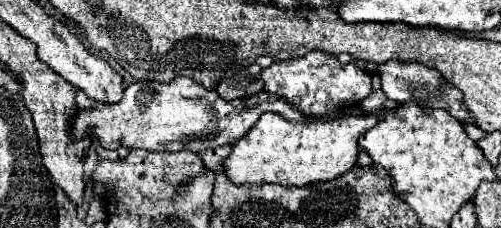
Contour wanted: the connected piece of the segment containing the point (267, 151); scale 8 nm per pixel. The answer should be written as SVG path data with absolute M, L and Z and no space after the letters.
M359 106L345 110L345 116L343 116L343 118L331 118L329 122L327 122L327 120L321 120L321 118L309 118L309 122L297 122L297 124L293 124L293 122L285 120L285 118L279 116L279 114L267 112L267 114L263 114L263 116L257 120L257 124L255 124L243 138L239 138L239 140L235 142L233 152L229 154L229 158L227 158L225 164L223 164L223 166L225 166L225 174L227 174L227 176L231 178L231 182L235 182L235 184L265 184L265 182L271 182L271 184L283 184L283 186L307 186L307 184L313 184L313 182L335 180L337 176L343 176L343 174L347 174L353 166L357 166L357 156L359 156L359 144L357 144L357 140L359 140L359 136L361 136L365 130L373 128L377 122L379 122L379 118L377 118L373 112L365 112L365 110L359 108Z

